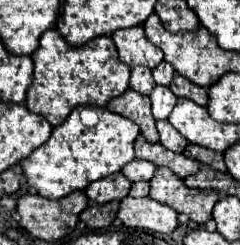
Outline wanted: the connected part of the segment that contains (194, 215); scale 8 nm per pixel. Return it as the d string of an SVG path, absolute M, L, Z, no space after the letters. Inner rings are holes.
M163 166L157 168L149 184L151 184L149 198L169 204L173 210L187 214L197 224L211 220L211 210L219 200L219 194L215 190L187 188L179 176L175 176L169 168Z

